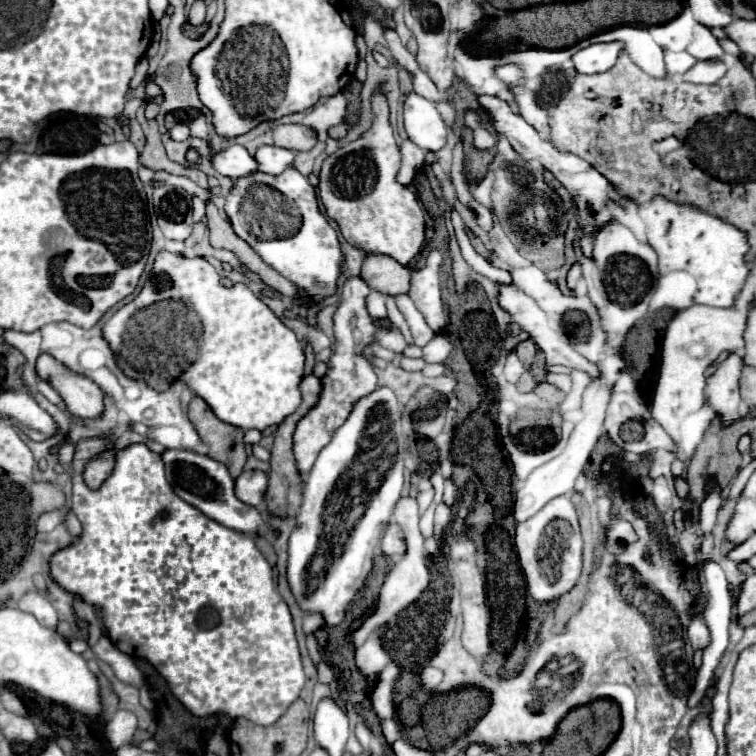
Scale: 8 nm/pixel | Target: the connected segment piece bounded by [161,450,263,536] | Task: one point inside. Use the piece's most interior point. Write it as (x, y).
(200, 480)

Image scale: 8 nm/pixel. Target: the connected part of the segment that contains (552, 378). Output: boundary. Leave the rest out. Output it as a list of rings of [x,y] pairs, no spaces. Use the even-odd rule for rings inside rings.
[[[547,374],[547,382],[559,386],[563,392],[571,390],[571,378],[569,378],[569,374]]]

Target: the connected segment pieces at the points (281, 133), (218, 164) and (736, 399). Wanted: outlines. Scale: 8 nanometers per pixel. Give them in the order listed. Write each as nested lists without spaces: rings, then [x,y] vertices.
[[[285,124],[285,126],[277,126],[273,130],[273,138],[275,144],[281,148],[289,148],[295,152],[303,152],[303,150],[311,150],[317,142],[317,134],[315,130],[301,126],[301,124]]]
[[[239,144],[217,154],[213,160],[213,166],[219,174],[223,174],[231,180],[239,180],[241,176],[249,176],[259,170],[257,160],[253,160],[253,156]]]
[[[729,354],[727,360],[717,368],[717,372],[707,380],[705,396],[713,406],[713,412],[721,418],[721,424],[731,424],[739,418],[743,406],[739,394],[739,376],[743,368],[743,358],[739,354]]]

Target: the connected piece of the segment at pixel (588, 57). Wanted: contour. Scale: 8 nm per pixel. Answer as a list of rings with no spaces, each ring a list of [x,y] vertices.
[[[599,42],[599,44],[591,44],[591,46],[579,50],[573,56],[575,68],[581,74],[607,72],[617,62],[621,48],[623,48],[621,42]]]

